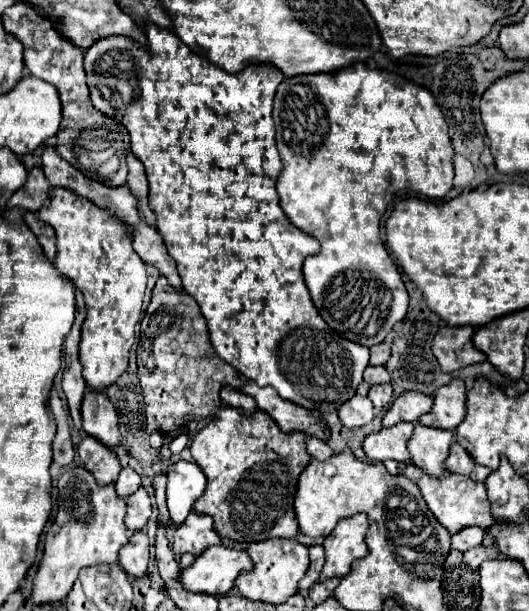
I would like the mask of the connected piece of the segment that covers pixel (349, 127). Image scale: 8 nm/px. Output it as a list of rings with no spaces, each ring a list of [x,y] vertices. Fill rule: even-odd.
[[[363,62],[339,68],[339,72],[293,78],[305,78],[301,90],[289,92],[287,78],[283,86],[285,92],[277,92],[273,104],[275,142],[283,162],[283,170],[277,178],[279,204],[297,228],[313,234],[321,244],[321,252],[307,256],[303,264],[305,284],[315,308],[339,336],[363,346],[373,346],[383,342],[393,324],[405,318],[409,306],[401,274],[381,240],[381,216],[393,200],[395,190],[427,190],[431,198],[443,198],[451,190],[453,148],[449,128],[435,96],[427,88],[387,70],[369,70]],[[311,166],[315,172],[309,170]]]

